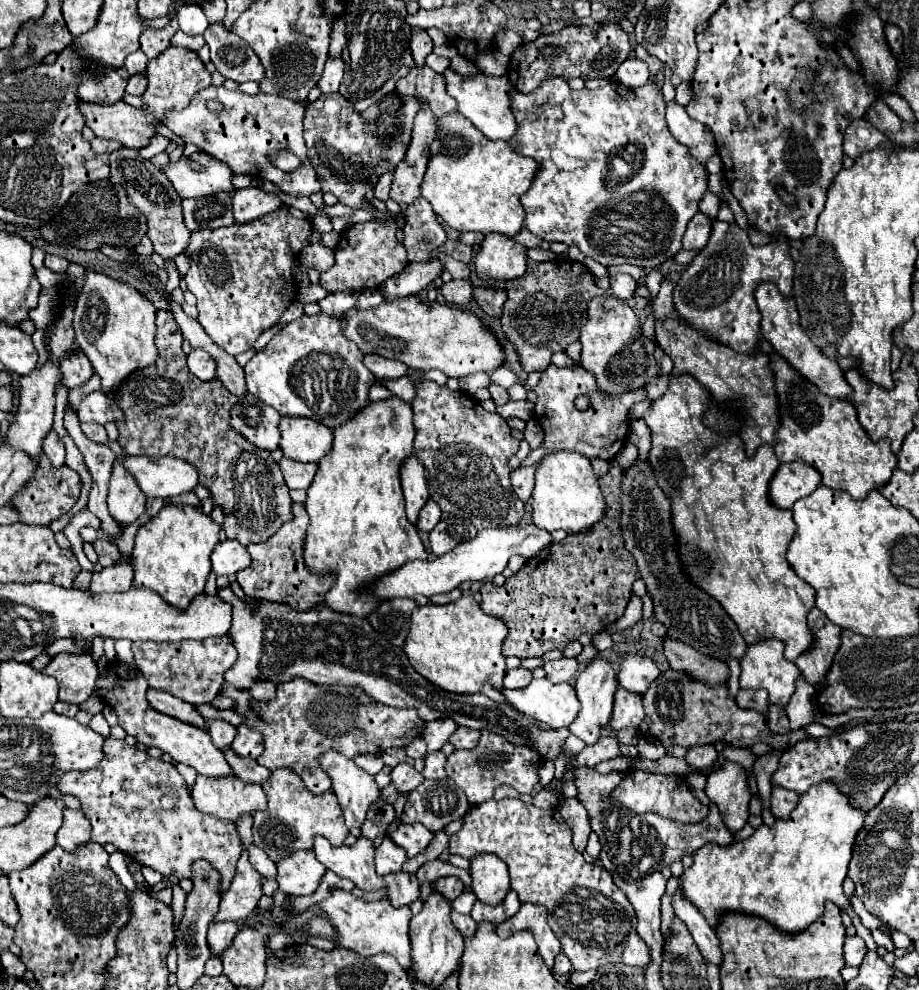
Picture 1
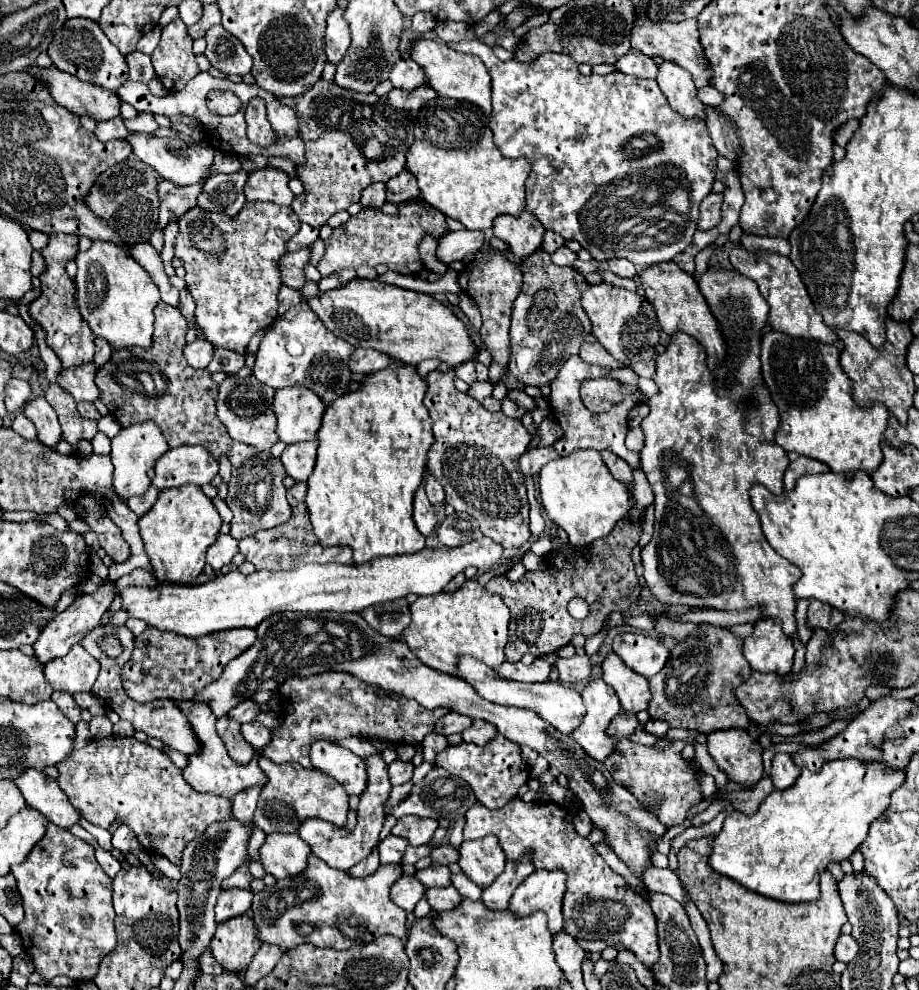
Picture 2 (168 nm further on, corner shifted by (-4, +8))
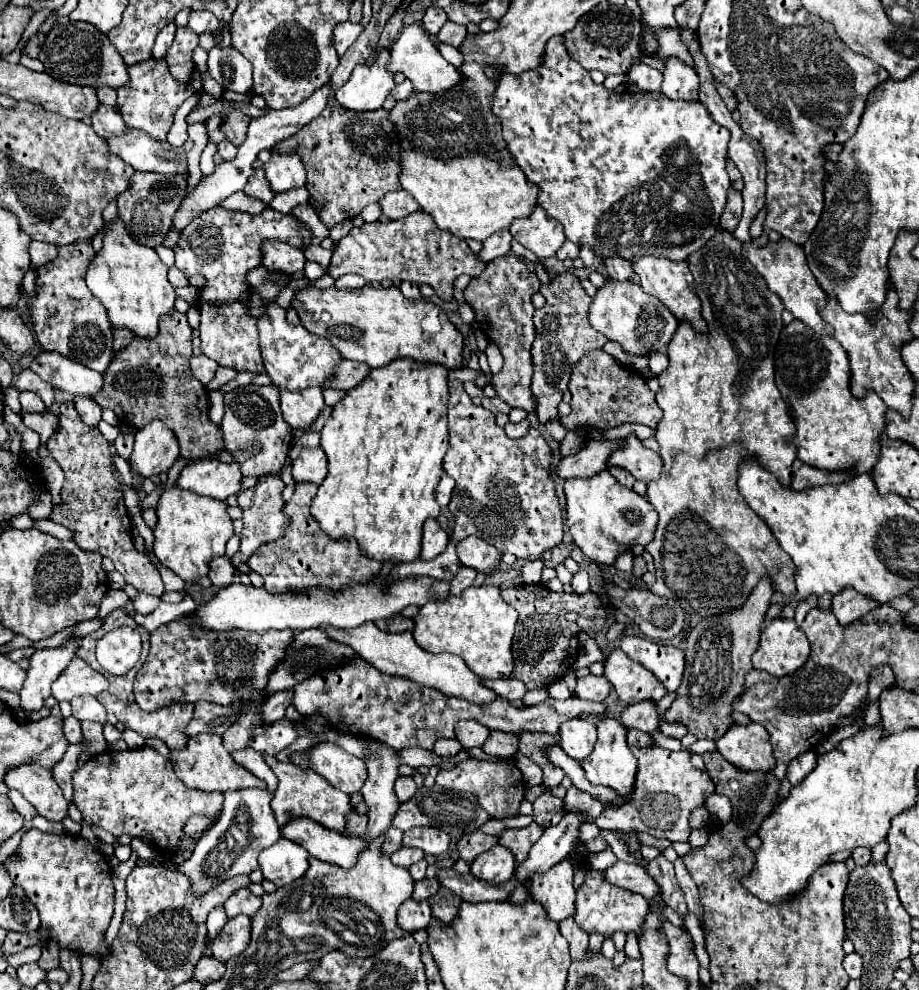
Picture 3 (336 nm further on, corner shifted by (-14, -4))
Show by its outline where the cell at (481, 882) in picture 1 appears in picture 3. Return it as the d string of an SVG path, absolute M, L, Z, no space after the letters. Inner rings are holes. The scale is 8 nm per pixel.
M492 846L488 852L480 854L472 862L470 870L480 880L502 884L502 882L508 882L510 876L514 874L516 860L514 860L512 852L506 850L504 846Z

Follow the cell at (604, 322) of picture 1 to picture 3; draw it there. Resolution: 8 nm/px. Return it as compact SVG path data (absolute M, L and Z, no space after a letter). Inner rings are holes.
M608 276L604 286L598 288L596 296L592 298L588 318L598 332L602 332L612 342L620 342L630 354L654 354L662 350L668 346L678 328L676 316L658 298L646 294L642 286L632 280L616 282Z

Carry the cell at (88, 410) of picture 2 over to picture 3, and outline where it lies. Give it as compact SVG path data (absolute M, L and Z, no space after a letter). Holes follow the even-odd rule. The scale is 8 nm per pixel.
M74 396L74 406L76 406L76 412L80 414L80 418L90 424L90 426L96 426L100 422L100 406L92 400L92 398L84 398L84 396Z

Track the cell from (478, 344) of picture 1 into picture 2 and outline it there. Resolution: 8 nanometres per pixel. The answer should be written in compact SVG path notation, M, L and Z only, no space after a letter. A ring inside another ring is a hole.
M356 278L356 280L348 282L346 286L340 286L336 290L324 292L324 294L318 294L314 298L306 298L306 302L316 312L316 316L320 316L322 322L334 330L334 334L338 334L340 338L344 338L352 346L380 350L380 352L388 354L390 358L400 360L404 364L414 364L416 366L422 360L436 358L440 362L446 362L450 368L454 368L458 364L464 364L464 362L472 360L478 354L478 348L476 348L474 340L470 338L470 332L468 332L466 324L460 318L456 318L456 314L446 304L438 302L430 294L406 290L406 288L392 286L392 284L382 284L378 280Z

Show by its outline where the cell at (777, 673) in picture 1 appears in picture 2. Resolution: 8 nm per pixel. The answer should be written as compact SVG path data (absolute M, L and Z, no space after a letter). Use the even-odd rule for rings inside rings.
M774 618L758 620L754 634L742 642L742 650L752 670L762 674L774 672L778 676L790 672L796 652L792 640L780 630L780 622Z

